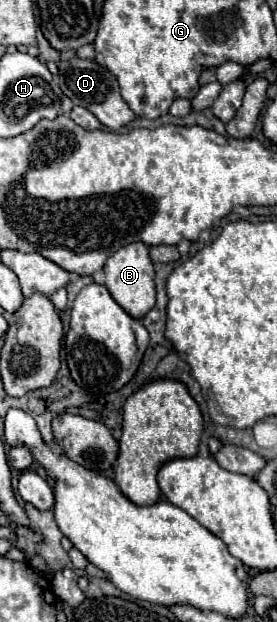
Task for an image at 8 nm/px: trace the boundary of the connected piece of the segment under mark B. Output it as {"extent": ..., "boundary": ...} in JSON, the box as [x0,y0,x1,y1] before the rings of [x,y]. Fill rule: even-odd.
{"extent":[105,243,155,319],"boundary":[[[129,243],[125,247],[121,247],[117,253],[113,253],[105,267],[105,287],[109,289],[111,297],[133,317],[133,319],[141,319],[147,311],[153,309],[155,305],[155,271],[153,271],[153,263],[149,259],[149,249],[145,243]]]}

